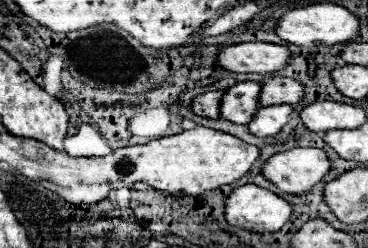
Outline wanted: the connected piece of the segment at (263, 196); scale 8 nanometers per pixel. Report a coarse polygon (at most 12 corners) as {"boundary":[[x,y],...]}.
{"boundary":[[256,184],[226,200],[226,220],[250,232],[276,232],[290,204]]}

